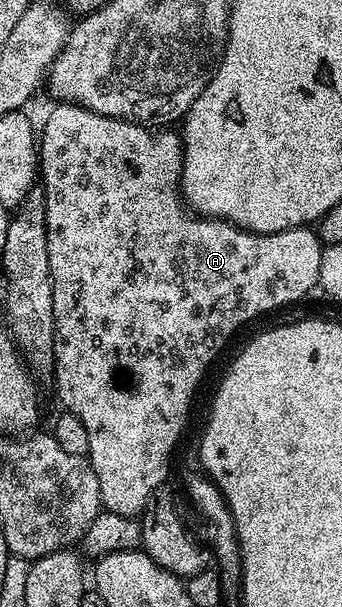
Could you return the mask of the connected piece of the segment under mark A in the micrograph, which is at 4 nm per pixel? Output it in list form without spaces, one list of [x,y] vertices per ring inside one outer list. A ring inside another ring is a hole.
[[[60,102],[55,105],[57,108],[44,120],[44,129],[41,127],[38,132],[38,172],[42,177],[42,187],[44,190],[44,204],[46,206],[46,254],[50,254],[50,278],[54,282],[54,322],[56,323],[56,347],[54,349],[54,377],[56,376],[56,396],[64,403],[63,407],[72,412],[78,418],[82,418],[82,423],[86,425],[86,430],[90,434],[90,450],[88,459],[92,462],[94,474],[98,474],[98,490],[100,491],[100,503],[103,511],[122,514],[123,516],[139,517],[143,513],[144,507],[148,505],[149,498],[154,494],[154,490],[165,487],[168,476],[168,467],[172,464],[172,451],[176,448],[176,443],[180,440],[180,435],[184,432],[184,427],[188,424],[188,411],[192,408],[192,399],[196,396],[196,391],[200,388],[200,379],[204,376],[204,371],[212,364],[212,359],[220,352],[220,347],[239,330],[243,324],[251,322],[255,316],[260,316],[263,312],[272,312],[275,308],[280,308],[283,304],[292,304],[295,300],[300,300],[311,288],[315,289],[320,282],[320,267],[322,266],[322,254],[324,248],[322,241],[311,227],[291,228],[282,230],[274,234],[262,234],[261,232],[248,232],[240,228],[237,224],[232,224],[229,220],[217,220],[211,216],[201,216],[188,207],[188,202],[184,198],[182,191],[182,177],[184,174],[184,142],[181,133],[176,130],[153,130],[144,127],[142,124],[132,124],[128,120],[115,120],[109,116],[103,116],[97,112],[92,112],[89,108],[83,108],[80,104],[69,104]]]

